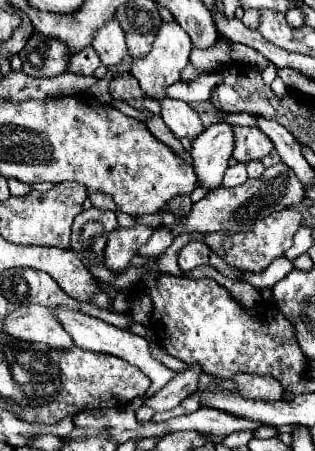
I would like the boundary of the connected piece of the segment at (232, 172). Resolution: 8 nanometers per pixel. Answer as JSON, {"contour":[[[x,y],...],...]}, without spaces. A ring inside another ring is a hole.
{"contour":[[[238,162],[236,166],[230,166],[224,174],[224,180],[222,180],[222,186],[240,186],[248,180],[248,174],[246,174],[246,164],[244,162]]]}

